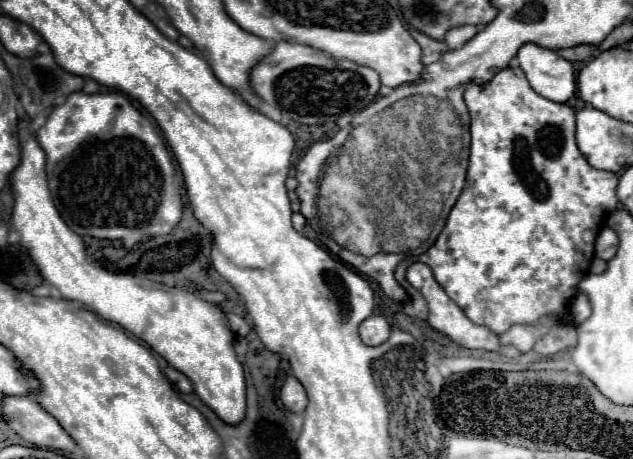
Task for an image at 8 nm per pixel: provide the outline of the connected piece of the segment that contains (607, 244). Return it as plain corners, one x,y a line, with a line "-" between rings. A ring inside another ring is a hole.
603,227
601,233
597,235
597,245
595,243
595,256
605,261
612,259
617,252
617,233
609,227

